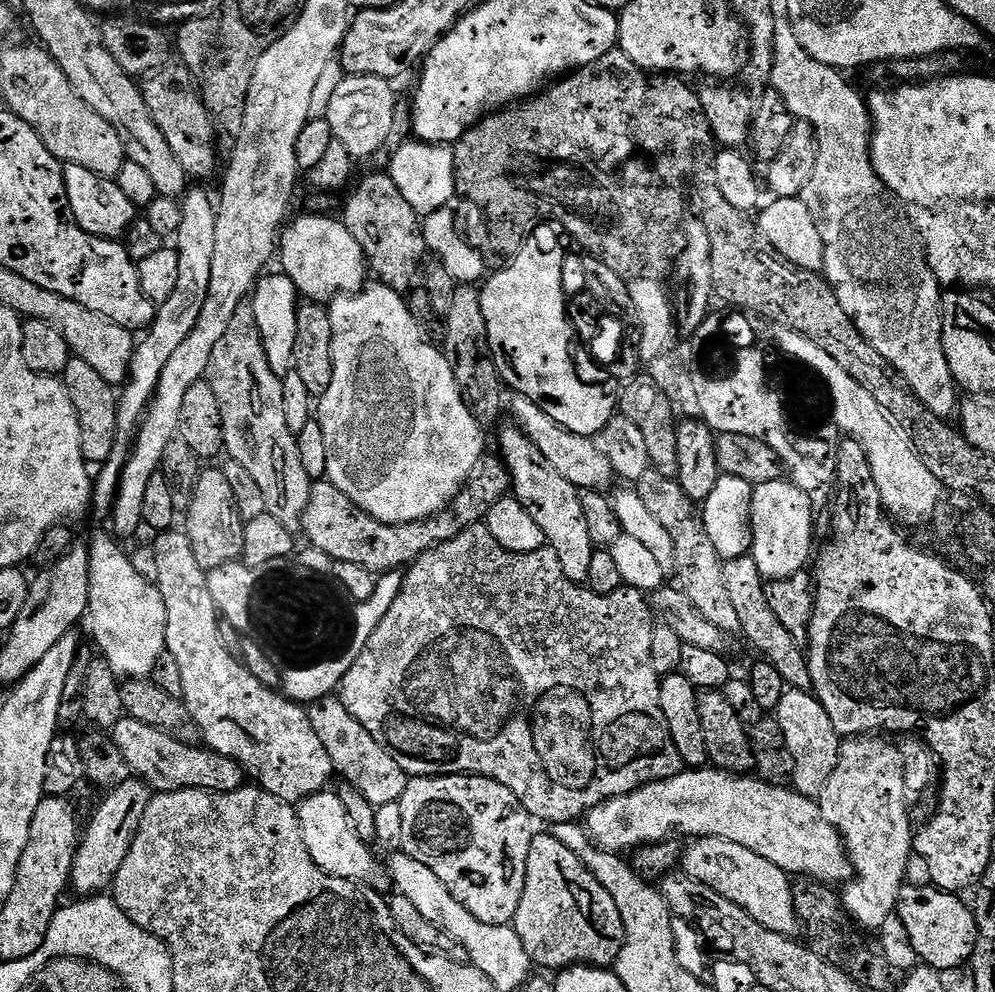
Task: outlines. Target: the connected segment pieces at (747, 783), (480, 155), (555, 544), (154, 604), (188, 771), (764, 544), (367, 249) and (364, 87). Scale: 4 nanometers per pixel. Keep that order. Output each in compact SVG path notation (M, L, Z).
M711 766L685 770L669 780L659 780L630 794L622 794L618 798L602 802L588 813L586 831L593 844L617 854L623 853L623 848L635 850L650 844L659 844L667 841L673 834L680 834L676 832L685 832L692 836L688 838L717 836L726 842L738 842L746 846L746 850L754 850L754 854L774 862L774 866L796 878L808 877L829 886L840 886L854 875L852 862L844 847L844 837L837 828L830 826L830 822L826 822L819 803L813 797L803 796L801 792L788 786L779 788L748 774L729 774Z
M613 50L602 54L602 58L598 58L598 62L590 62L585 68L578 68L575 72L565 75L563 78L557 79L556 84L553 88L545 87L543 90L537 91L535 95L531 98L525 99L523 102L517 102L507 108L502 108L498 112L491 113L484 117L483 120L477 122L477 124L472 125L468 131L462 134L462 138L456 141L454 145L454 170L456 171L456 190L457 193L462 197L465 196L470 203L476 208L481 208L482 211L488 215L488 240L501 252L505 258L511 257L513 255L514 249L524 243L524 239L528 237L529 232L532 231L534 225L537 222L555 222L561 224L564 228L565 233L569 237L573 236L582 247L588 251L587 255L594 260L601 260L606 262L606 266L610 266L610 270L614 270L614 274L621 276L623 280L641 280L642 278L650 278L651 280L663 281L665 279L664 275L667 274L668 268L670 272L670 256L668 260L668 243L672 240L672 231L679 229L682 224L682 217L685 215L684 212L684 183L687 182L691 176L696 176L700 172L700 156L704 156L708 152L708 147L713 147L714 141L712 138L712 131L710 126L706 122L704 117L704 111L700 108L700 97L698 95L697 89L691 88L679 75L676 74L649 74L644 71L643 68L639 68L634 62L630 62L630 58L625 52L619 50Z
M519 426L511 427L501 430L498 449L500 459L508 468L511 495L522 502L530 518L538 522L545 545L552 548L554 554L558 554L558 562L562 562L564 577L575 584L587 585L594 545L586 526L586 518L582 514L581 489L566 482L566 478L562 478L562 474L558 474L558 470L554 470L554 466L550 466L546 458L542 458L538 446L530 442L530 438Z
M105 532L94 533L88 544L90 598L86 620L92 623L92 636L98 652L100 647L99 655L117 676L148 678L159 655L166 651L166 602L162 602L162 594L155 583L134 570L131 555L120 549L121 541Z
M124 715L111 728L110 735L118 750L122 750L122 758L126 758L129 769L156 792L177 792L190 786L225 788L233 792L245 787L245 770L234 758L226 758L207 746L195 748L179 740L179 735L146 726L146 722L138 722L133 716Z
M781 478L779 480L771 480L768 483L760 483L753 487L752 498L751 498L751 526L752 526L752 550L750 555L755 558L758 564L758 570L763 574L766 580L780 580L782 577L790 577L795 573L803 571L809 564L807 564L811 554L813 557L814 548L812 552L812 532L814 530L814 512L812 510L811 495L802 491L798 484L793 481Z
M380 170L371 174L373 176L364 176L360 181L357 179L356 189L354 184L347 193L349 196L344 204L342 219L354 242L362 246L365 261L370 265L371 271L373 268L380 275L377 276L379 283L404 294L413 287L412 279L420 268L420 259L426 256L422 220L412 209L410 202L402 198L398 186L394 186L391 175Z
M345 75L342 86L334 90L334 98L330 98L330 110L326 119L330 122L333 140L342 142L346 150L354 158L371 158L373 154L386 142L386 134L390 134L390 126L394 123L394 110L398 103L398 97L392 93L393 85L381 76L349 76Z

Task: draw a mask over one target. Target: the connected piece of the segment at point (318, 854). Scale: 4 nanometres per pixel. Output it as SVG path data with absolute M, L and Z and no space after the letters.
M332 790L315 792L307 796L298 805L302 838L306 838L306 850L310 850L310 858L322 871L331 876L359 880L361 884L369 885L377 890L389 887L390 876L385 865L376 861L373 849L358 838L350 818L346 814L346 806L342 806L342 798Z

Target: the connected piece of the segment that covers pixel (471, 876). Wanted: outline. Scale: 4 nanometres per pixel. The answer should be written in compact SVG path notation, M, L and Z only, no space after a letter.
M467 774L462 776L418 776L409 779L404 796L398 803L402 810L402 838L399 847L405 854L430 866L430 870L434 870L434 874L438 874L438 878L442 878L442 882L446 882L446 890L450 890L450 894L454 894L454 898L458 898L458 902L462 902L462 906L466 910L470 910L470 914L474 914L474 918L478 918L478 922L486 922L490 926L511 925L518 910L518 902L522 902L522 890L526 886L526 858L530 858L530 842L534 835L532 815L522 806L522 802L518 802L514 793L506 786L485 776Z

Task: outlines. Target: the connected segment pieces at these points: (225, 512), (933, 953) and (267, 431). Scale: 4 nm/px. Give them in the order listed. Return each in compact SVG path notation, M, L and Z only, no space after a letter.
M208 466L203 469L198 478L198 486L194 488L194 498L190 502L188 511L182 520L183 531L188 533L190 546L194 546L194 558L198 558L198 566L202 566L207 573L226 563L234 563L242 557L242 538L244 537L245 520L240 517L236 509L234 491L230 488L229 479L219 467Z
M912 882L905 883L896 899L895 914L902 920L910 936L910 943L917 951L921 965L949 974L971 961L976 945L976 914L960 901L954 892L944 892L935 886L919 888Z
M251 303L240 304L238 310L234 310L226 334L222 334L218 346L214 346L214 354L210 354L206 379L222 410L224 452L245 467L262 490L266 512L278 518L286 530L299 533L314 481L302 466L296 433L286 426L284 381L270 370Z

